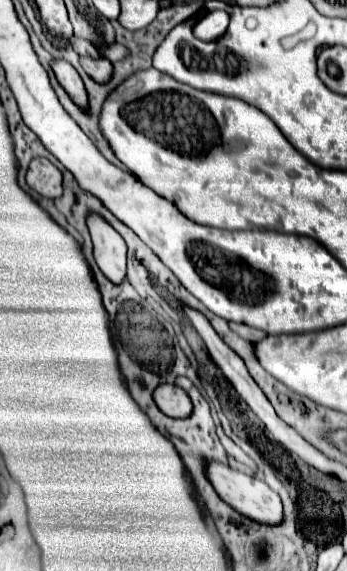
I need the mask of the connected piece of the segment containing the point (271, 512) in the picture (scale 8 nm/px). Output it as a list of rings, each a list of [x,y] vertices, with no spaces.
[[[206,459],[204,473],[206,473],[206,479],[212,483],[214,491],[218,493],[218,497],[224,499],[238,513],[248,515],[250,519],[254,519],[258,523],[268,523],[268,525],[282,521],[282,501],[280,501],[278,493],[274,493],[264,481],[250,477],[250,475],[238,471],[238,469],[232,469],[230,465],[216,461],[216,459]]]

